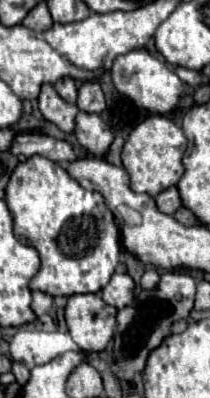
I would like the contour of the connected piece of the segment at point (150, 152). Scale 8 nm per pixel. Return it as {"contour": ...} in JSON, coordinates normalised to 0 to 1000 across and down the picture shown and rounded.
{"contour":[[[705,291],[686,307],[667,307],[610,342],[581,372],[581,412],[590,427],[619,442],[619,467],[638,482],[695,482],[714,492],[762,487],[771,477],[848,462],[857,442],[876,437],[867,387],[886,377],[886,342],[867,322],[848,322],[810,296],[790,291]]]}

